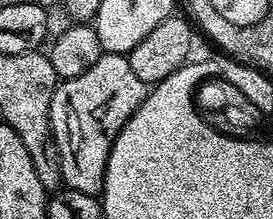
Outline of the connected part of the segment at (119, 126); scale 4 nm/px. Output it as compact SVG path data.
M103 52L84 76L59 81L52 96L50 123L60 156L62 180L69 189L101 195L110 149L147 93L148 83L132 72L129 57L124 54Z

